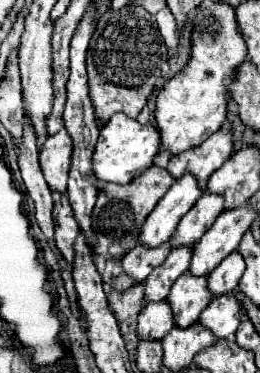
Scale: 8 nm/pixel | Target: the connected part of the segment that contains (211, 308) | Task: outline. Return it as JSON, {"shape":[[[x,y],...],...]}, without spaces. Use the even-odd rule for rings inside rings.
{"shape":[[[224,294],[210,300],[210,304],[200,314],[200,324],[204,324],[204,328],[216,336],[216,340],[222,340],[236,332],[242,314],[244,310],[240,308],[238,300],[230,294]]]}

